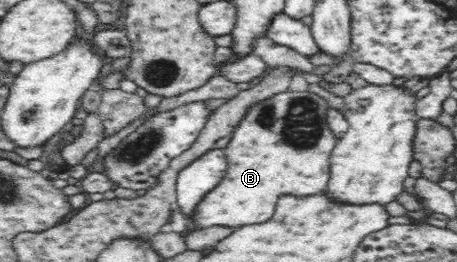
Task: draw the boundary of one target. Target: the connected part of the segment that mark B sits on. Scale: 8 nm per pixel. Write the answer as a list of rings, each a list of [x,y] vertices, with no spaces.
[[[282,91],[261,101],[247,112],[231,133],[231,140],[224,148],[228,163],[227,176],[201,199],[193,221],[199,227],[227,226],[237,228],[249,223],[263,223],[273,215],[277,195],[313,195],[327,189],[330,181],[330,155],[336,137],[327,123],[329,105],[313,91]]]

